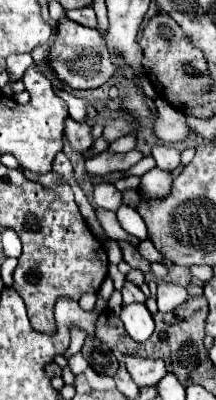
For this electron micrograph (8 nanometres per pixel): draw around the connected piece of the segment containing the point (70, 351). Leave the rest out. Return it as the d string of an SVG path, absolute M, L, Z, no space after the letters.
M71 328L71 343L65 354L66 360L69 360L73 354L81 351L85 342L85 332L81 328Z

